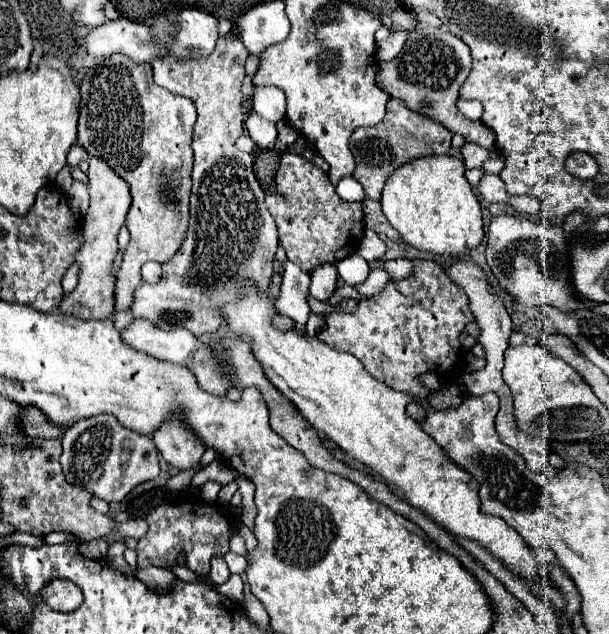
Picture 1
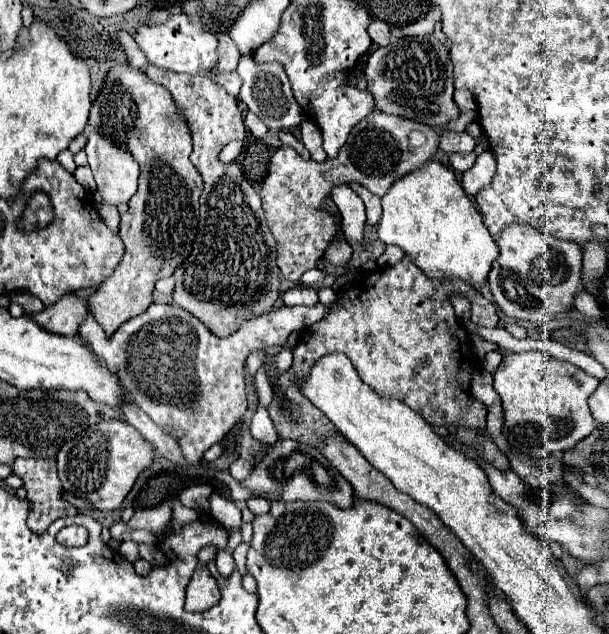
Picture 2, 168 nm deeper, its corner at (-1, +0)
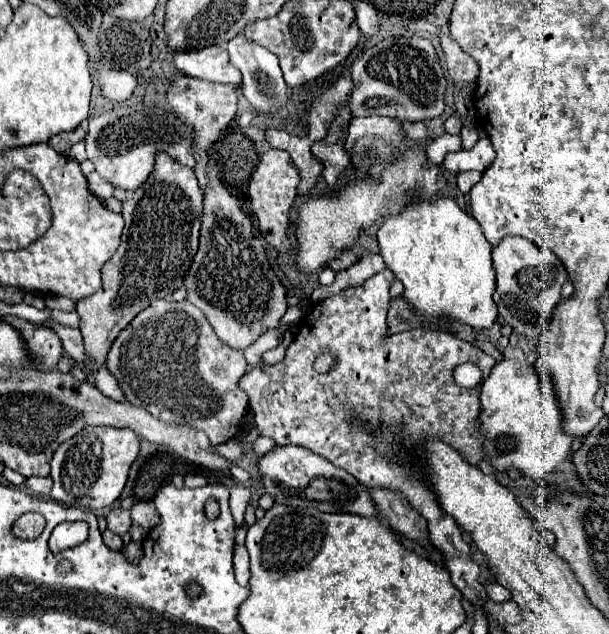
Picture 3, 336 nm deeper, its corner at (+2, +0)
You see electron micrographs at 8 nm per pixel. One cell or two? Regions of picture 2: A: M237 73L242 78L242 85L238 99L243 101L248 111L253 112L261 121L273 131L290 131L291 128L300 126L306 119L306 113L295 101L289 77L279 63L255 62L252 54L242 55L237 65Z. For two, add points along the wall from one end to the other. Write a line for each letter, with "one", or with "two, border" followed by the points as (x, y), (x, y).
A: one

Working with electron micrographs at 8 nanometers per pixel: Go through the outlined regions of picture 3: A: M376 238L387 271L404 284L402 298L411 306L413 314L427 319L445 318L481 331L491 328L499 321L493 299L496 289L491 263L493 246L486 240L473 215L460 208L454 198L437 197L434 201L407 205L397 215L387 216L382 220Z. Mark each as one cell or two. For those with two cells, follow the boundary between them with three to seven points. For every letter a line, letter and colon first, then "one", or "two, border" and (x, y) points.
A: one

